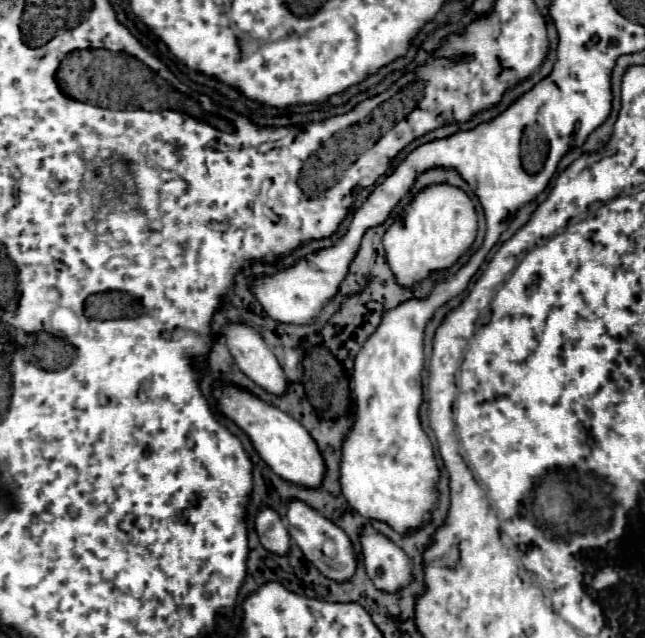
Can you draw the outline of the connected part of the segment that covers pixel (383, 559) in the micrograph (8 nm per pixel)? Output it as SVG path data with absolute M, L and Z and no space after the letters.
M362 528L358 538L366 574L376 588L396 592L410 582L410 560L400 546L372 528Z

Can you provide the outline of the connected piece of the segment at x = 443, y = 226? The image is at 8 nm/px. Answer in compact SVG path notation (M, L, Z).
M432 184L420 190L404 208L400 220L394 220L384 232L382 244L388 264L402 286L424 280L432 270L452 266L474 242L478 218L470 196L450 184Z

